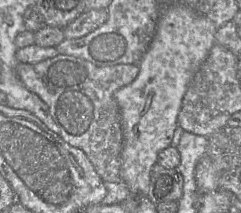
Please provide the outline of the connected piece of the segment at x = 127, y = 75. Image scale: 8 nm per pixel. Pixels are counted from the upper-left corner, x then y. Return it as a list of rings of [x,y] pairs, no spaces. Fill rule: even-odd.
[[[58,54],[38,63],[18,63],[16,66],[16,74],[24,86],[48,106],[50,115],[59,128],[59,136],[87,155],[105,183],[123,181],[120,176],[123,131],[115,92],[132,83],[137,78],[139,71],[137,64],[97,66],[82,58],[63,54]]]

